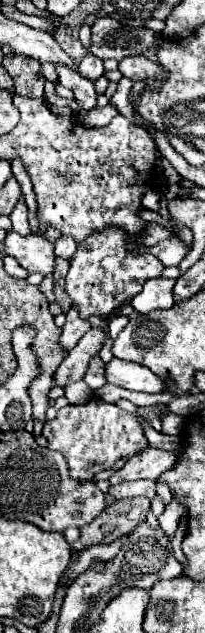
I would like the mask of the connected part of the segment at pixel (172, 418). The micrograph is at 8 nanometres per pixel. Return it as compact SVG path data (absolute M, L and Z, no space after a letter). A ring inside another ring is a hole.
M170 413L164 421L162 421L162 433L168 433L168 435L178 435L180 433L180 427L182 427L182 417L176 415L176 413Z

